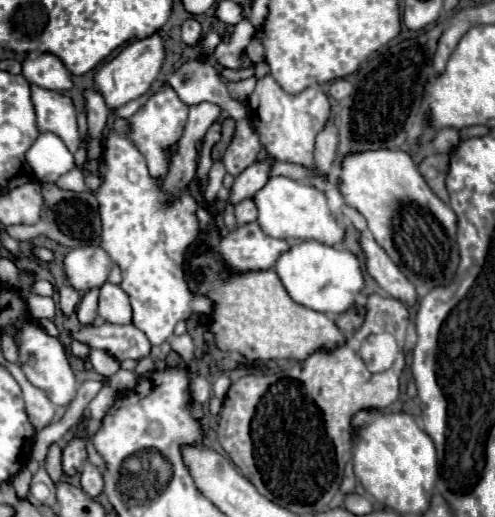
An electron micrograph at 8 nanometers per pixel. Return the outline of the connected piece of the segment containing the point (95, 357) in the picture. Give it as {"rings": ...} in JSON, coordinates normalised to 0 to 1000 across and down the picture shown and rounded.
{"rings":[[[186,675],[182,687],[178,687],[178,698],[210,729],[222,729],[222,725],[230,725],[242,714],[242,702],[222,683],[202,679],[202,675]]]}

